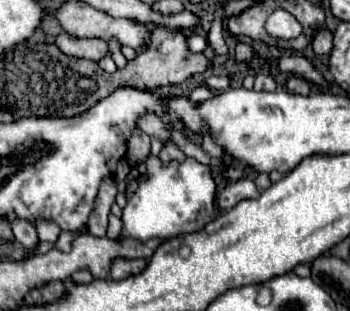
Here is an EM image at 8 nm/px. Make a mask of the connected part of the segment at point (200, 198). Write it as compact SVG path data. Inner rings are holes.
M147 158L149 178L143 180L137 192L129 198L123 208L123 238L159 238L169 240L175 236L183 236L187 232L201 230L209 220L215 218L215 176L209 166L199 164L193 158L185 162L171 162L163 166L159 158Z

